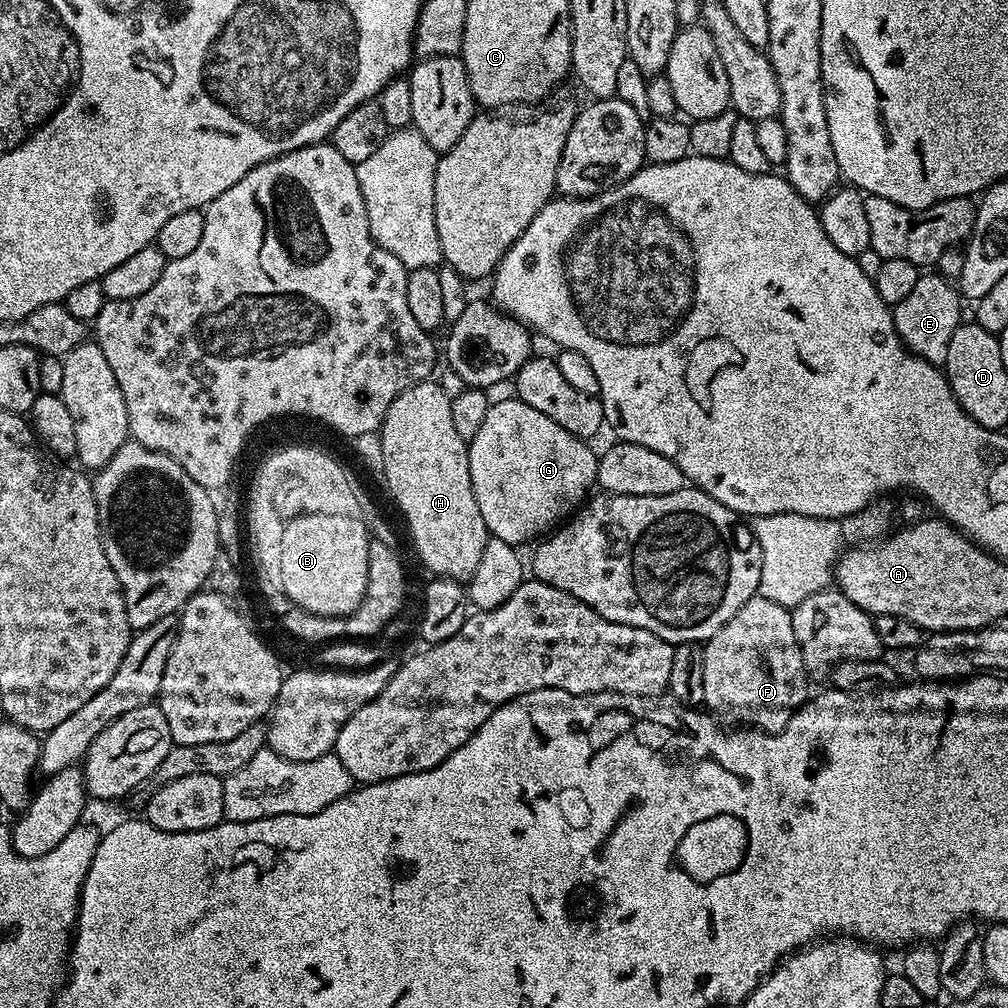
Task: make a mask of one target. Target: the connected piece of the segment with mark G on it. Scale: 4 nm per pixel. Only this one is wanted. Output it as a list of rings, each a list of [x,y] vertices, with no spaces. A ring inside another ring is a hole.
[[[515,398],[500,400],[497,404],[496,401],[489,403],[486,410],[486,419],[482,421],[482,427],[478,430],[478,434],[474,434],[472,440],[467,441],[467,446],[468,461],[470,462],[470,482],[474,490],[474,498],[478,502],[478,511],[482,513],[482,522],[486,522],[488,535],[502,538],[502,542],[524,546],[527,540],[533,539],[532,541],[535,541],[537,538],[543,537],[553,526],[559,525],[565,518],[571,517],[585,503],[586,497],[593,491],[591,488],[594,488],[596,484],[598,456],[595,451],[592,453],[591,447],[593,445],[589,441],[579,440],[574,434],[570,434],[570,430],[562,430],[562,426],[558,426],[558,422],[554,422],[554,418],[546,418],[546,414],[534,410],[534,406],[526,406],[526,402]]]

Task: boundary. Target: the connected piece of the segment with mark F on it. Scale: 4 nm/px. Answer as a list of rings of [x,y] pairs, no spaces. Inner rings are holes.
[[[760,595],[749,598],[704,644],[704,661],[702,662],[702,690],[704,691],[703,707],[717,717],[729,716],[732,720],[741,720],[744,724],[753,724],[753,729],[764,734],[775,734],[784,729],[797,708],[809,699],[807,686],[809,677],[802,662],[802,650],[798,650],[798,638],[794,638],[792,614],[789,609],[778,606]]]

